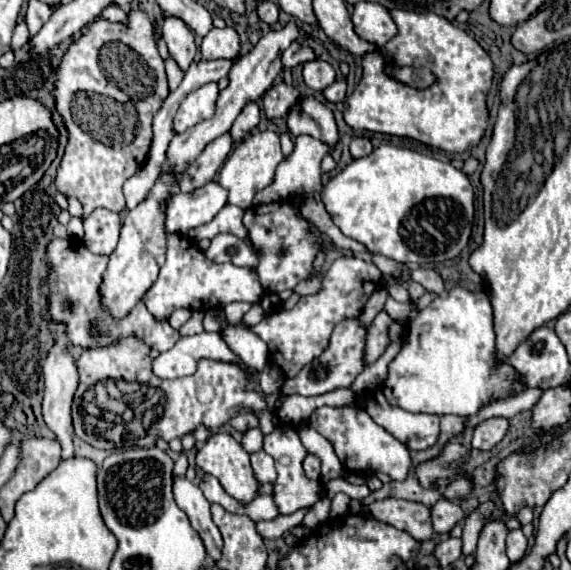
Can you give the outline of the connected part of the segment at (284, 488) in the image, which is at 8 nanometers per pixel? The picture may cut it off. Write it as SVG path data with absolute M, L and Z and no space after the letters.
M277 426L273 434L265 436L265 444L263 450L267 454L271 454L275 458L275 466L277 466L277 482L275 482L275 502L281 514L293 514L301 508L311 508L323 494L323 486L319 480L309 480L303 472L303 460L307 456L305 446L299 442L297 430L293 426Z

